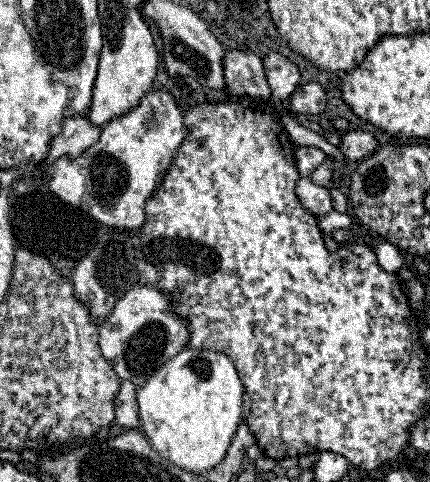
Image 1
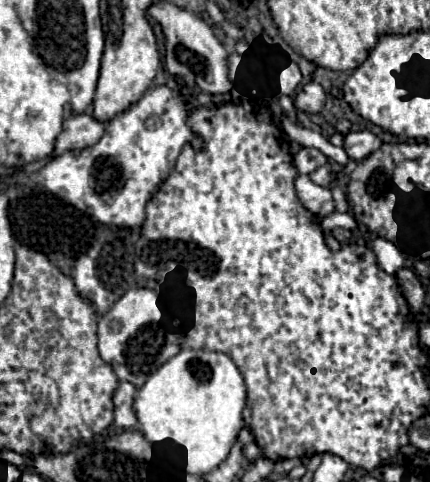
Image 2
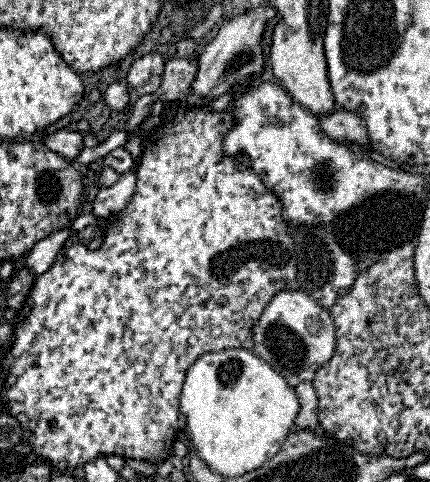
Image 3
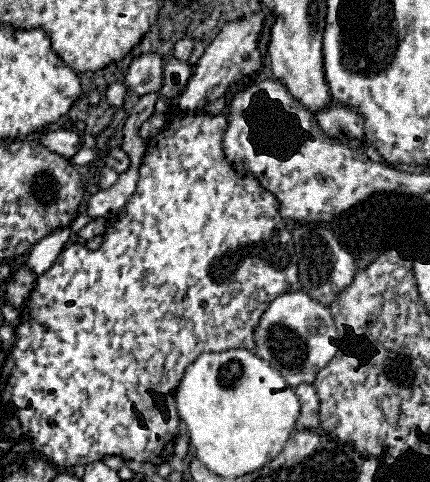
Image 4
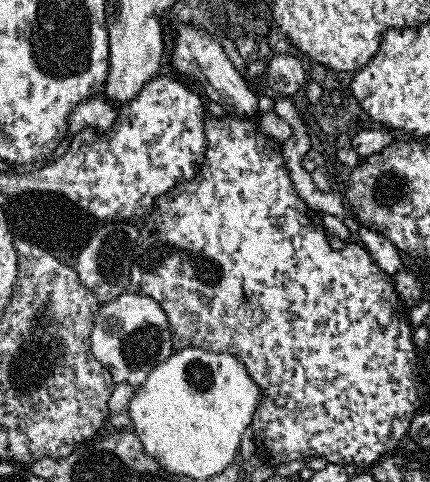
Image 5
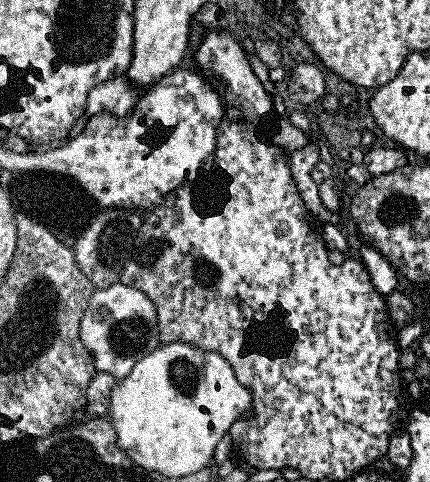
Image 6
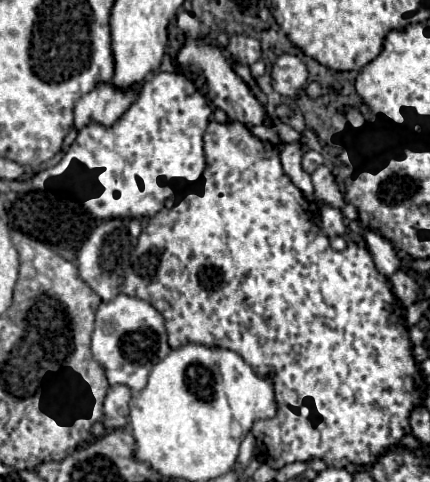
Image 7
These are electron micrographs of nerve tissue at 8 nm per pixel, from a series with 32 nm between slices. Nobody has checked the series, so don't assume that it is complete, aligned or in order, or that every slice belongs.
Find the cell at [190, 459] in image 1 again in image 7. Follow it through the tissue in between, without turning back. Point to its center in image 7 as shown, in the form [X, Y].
[182, 425]

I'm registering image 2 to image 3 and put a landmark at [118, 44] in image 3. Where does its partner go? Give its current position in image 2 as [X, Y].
[311, 44]

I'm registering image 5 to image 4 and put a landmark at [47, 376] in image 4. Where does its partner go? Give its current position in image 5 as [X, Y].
[382, 376]

